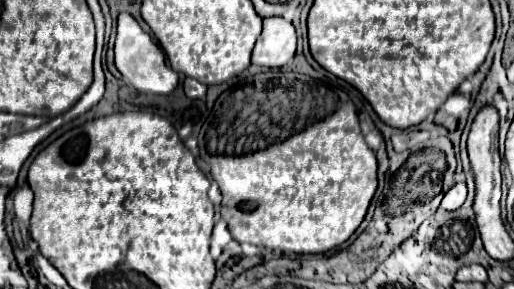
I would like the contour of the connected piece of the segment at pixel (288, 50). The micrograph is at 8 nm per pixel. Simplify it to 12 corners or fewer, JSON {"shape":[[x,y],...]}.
{"shape":[[264,18],[252,64],[286,66],[296,30],[284,18]]}

